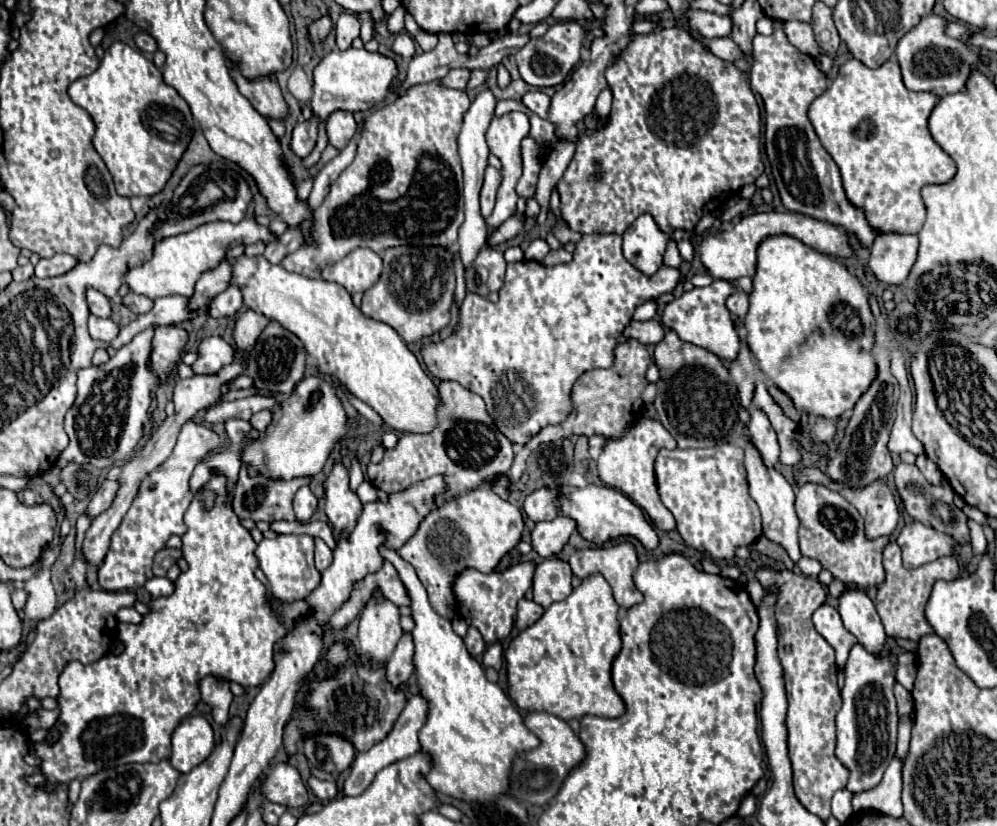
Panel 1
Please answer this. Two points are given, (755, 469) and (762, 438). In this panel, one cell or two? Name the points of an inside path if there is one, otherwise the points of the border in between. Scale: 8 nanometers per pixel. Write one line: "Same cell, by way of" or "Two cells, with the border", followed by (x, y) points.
Two cells, with the border (746, 433), (749, 435), (750, 441), (756, 446), (756, 449), (758, 449), (758, 451), (761, 453), (764, 463), (768, 467), (775, 467)

